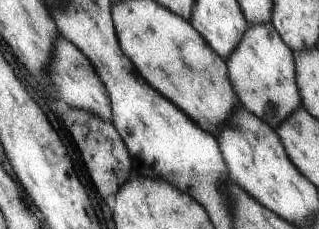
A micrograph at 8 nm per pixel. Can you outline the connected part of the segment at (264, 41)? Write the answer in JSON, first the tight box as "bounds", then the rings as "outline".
{"bounds":[225,23,302,130],"outline":[[[272,23],[249,25],[242,42],[225,61],[229,78],[242,106],[269,123],[274,130],[302,105],[293,51],[285,44]]]}

